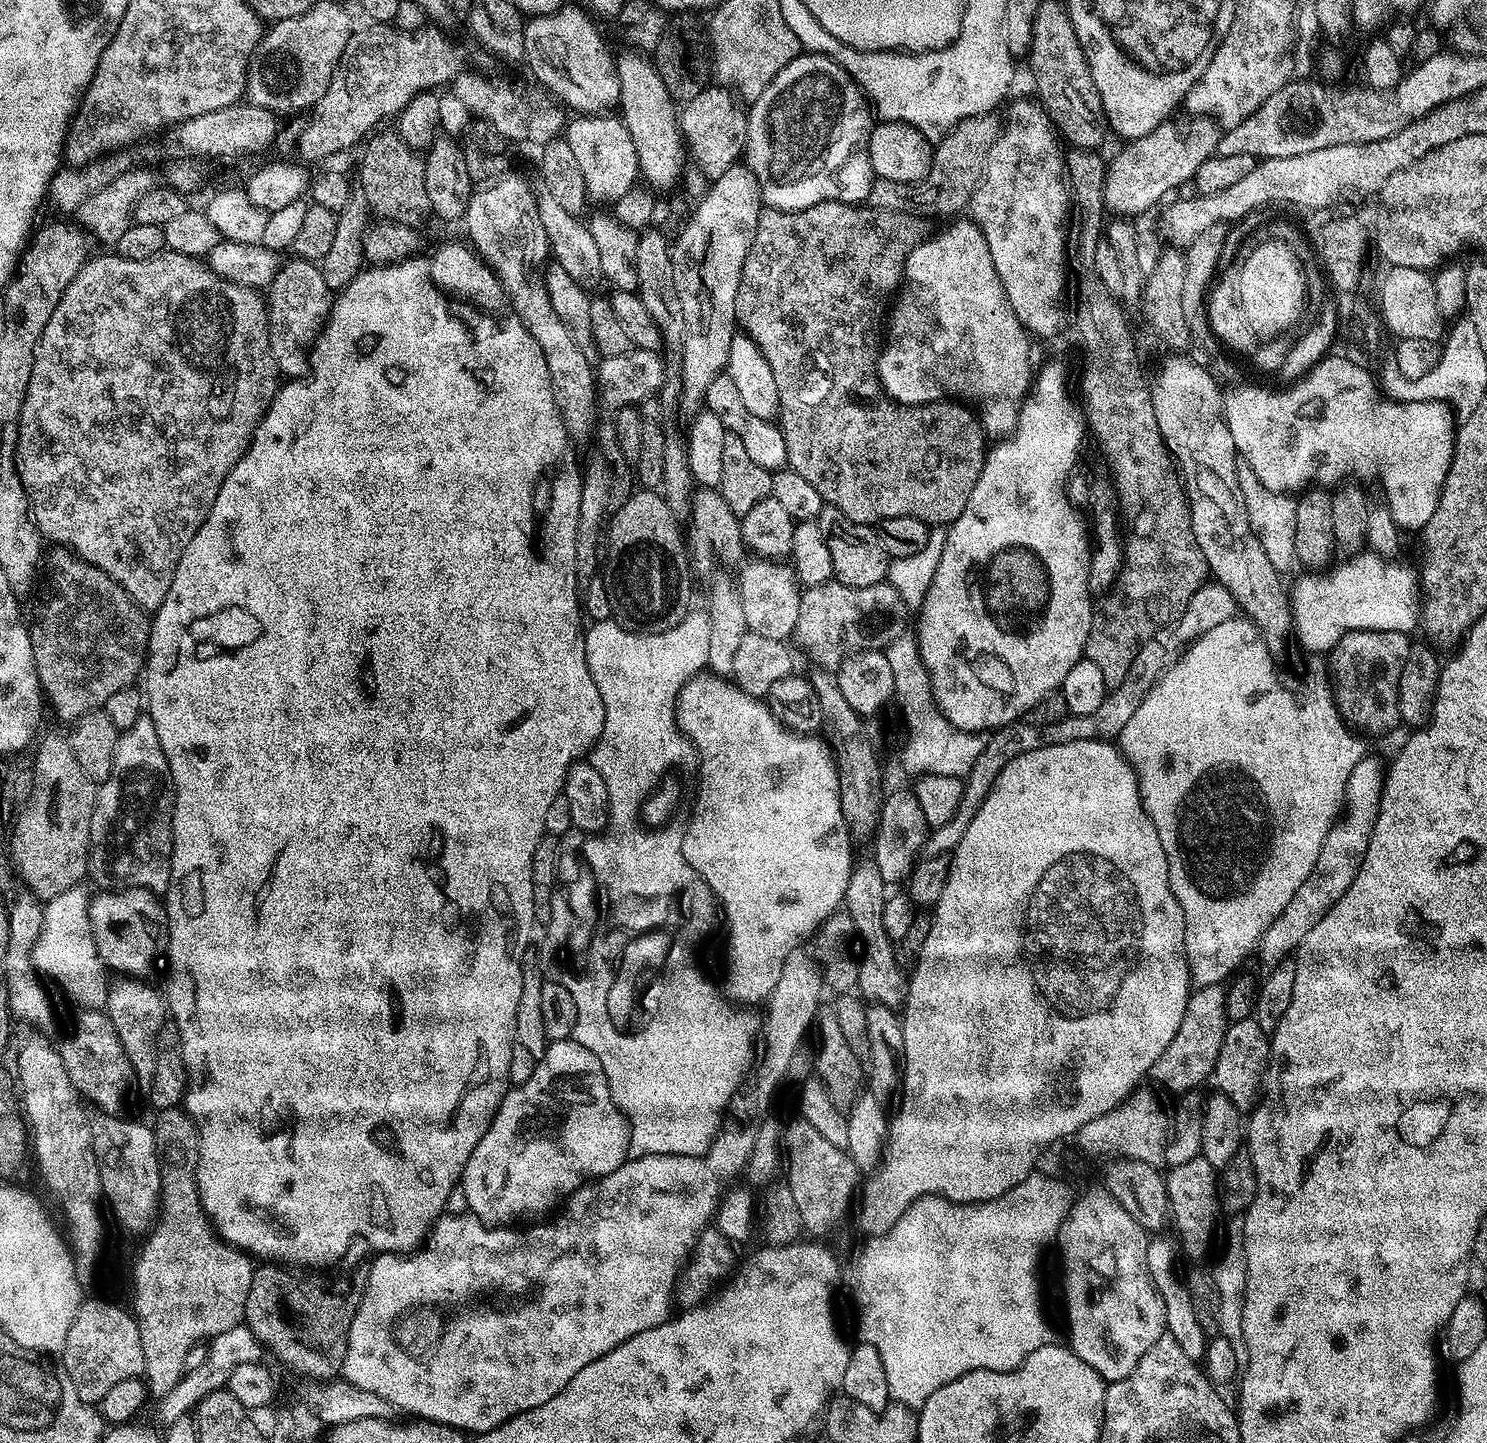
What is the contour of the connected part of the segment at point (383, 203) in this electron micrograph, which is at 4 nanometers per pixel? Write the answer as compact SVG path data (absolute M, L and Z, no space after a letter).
M379 132L367 137L360 156L358 183L364 187L369 209L381 217L403 222L409 219L408 212L427 213L430 198L426 195L426 170L421 153L411 148L399 132Z

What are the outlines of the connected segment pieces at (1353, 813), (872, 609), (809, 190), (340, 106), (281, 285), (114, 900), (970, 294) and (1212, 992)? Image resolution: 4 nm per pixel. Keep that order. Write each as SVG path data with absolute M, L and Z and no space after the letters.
M1361 758L1356 761L1354 770L1348 774L1348 786L1344 791L1345 808L1342 819L1333 827L1318 852L1318 862L1314 862L1314 870L1302 886L1298 886L1298 894L1290 898L1290 902L1270 922L1270 926L1262 934L1260 943L1254 953L1255 959L1260 959L1261 969L1276 968L1295 953L1296 947L1306 938L1318 922L1350 890L1350 882L1358 874L1358 866L1362 866L1362 858L1366 854L1366 846L1370 842L1370 834L1374 830L1374 822L1378 818L1380 795L1384 789L1385 769L1380 768L1378 761L1372 758Z
M829 582L819 584L814 588L804 588L800 593L798 602L798 622L796 623L795 635L812 651L816 662L826 670L839 669L849 657L858 656L861 652L878 652L887 650L893 642L901 639L908 628L908 605L894 590L894 586L887 582L874 586L846 586Z
M815 54L796 56L782 70L778 70L774 82L770 82L770 86L766 86L766 90L762 90L759 98L751 101L747 114L748 137L746 138L743 159L746 161L746 167L752 172L752 177L756 179L756 185L760 188L760 199L767 207L776 208L779 212L801 212L827 200L836 200L839 204L854 205L867 201L874 179L870 154L868 153L868 139L874 127L874 112L864 93L860 91L860 85L848 75L843 66L835 64L828 56Z
M376 22L373 25L373 28L364 28L361 32L360 29L353 31L350 42L346 42L346 50L342 50L342 58L330 78L330 86L326 86L326 94L318 98L310 112L312 117L297 134L296 152L302 159L328 160L331 156L354 147L356 143L359 145L373 129L380 126L375 124L382 123L387 116L399 117L400 111L404 109L406 102L410 102L410 98L414 98L419 92L443 89L465 71L463 50L442 29L421 26L410 30L397 28L388 22Z
M291 259L281 263L266 289L268 341L277 369L283 375L285 372L285 377L299 378L308 371L310 349L332 310L334 296L326 286L326 278L313 261Z
M144 888L104 890L96 895L91 897L88 913L96 949L105 968L125 977L150 977L156 959L159 956L161 959L168 947L168 912L161 897Z
M971 222L952 224L945 232L940 232L937 236L930 237L929 240L921 239L916 247L910 250L910 254L906 258L902 280L906 287L899 293L899 296L901 295L900 301L897 304L895 301L891 305L890 315L886 320L886 343L879 349L876 362L876 372L880 375L880 386L884 395L900 406L905 404L929 404L935 400L945 398L955 398L960 402L971 402L978 409L980 422L989 437L1008 438L1012 436L1016 430L1016 424L1020 421L1020 407L1024 405L1030 391L1030 385L1034 380L1032 360L1028 357L1028 340L1030 341L1030 336L1024 325L1018 322L1018 318L1006 298L1002 282L994 270L994 258L990 258L990 246L986 246L986 238L982 234L980 227Z
M1206 984L1189 995L1186 1014L1182 1018L1182 1026L1178 1026L1178 1034L1174 1034L1174 1042L1166 1046L1158 1062L1154 1062L1148 1071L1150 1080L1158 1087L1183 1094L1199 1089L1200 1083L1215 1073L1218 1050L1222 1050L1222 1038L1230 1023L1224 1012L1224 994L1225 989L1221 985Z

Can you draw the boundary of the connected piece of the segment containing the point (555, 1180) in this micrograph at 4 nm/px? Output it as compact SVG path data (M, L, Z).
M574 1038L551 1041L546 1054L536 1061L534 1074L526 1082L509 1087L492 1125L482 1134L482 1142L474 1146L466 1162L462 1187L468 1212L489 1226L535 1221L543 1217L540 1216L543 1212L551 1213L562 1198L571 1196L582 1185L618 1170L629 1159L629 1142L628 1120L610 1094L602 1062Z

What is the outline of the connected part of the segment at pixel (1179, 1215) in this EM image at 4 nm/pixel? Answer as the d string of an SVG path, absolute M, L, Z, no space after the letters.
M1198 1155L1190 1158L1190 1162L1182 1162L1182 1166L1168 1168L1164 1177L1166 1194L1169 1196L1169 1210L1174 1217L1174 1226L1176 1222L1176 1232L1180 1235L1178 1239L1179 1247L1188 1256L1193 1256L1193 1261L1200 1262L1208 1252L1208 1247L1212 1244L1212 1235L1216 1232L1216 1215L1221 1215L1220 1194L1218 1191L1218 1170L1206 1162L1204 1156Z

